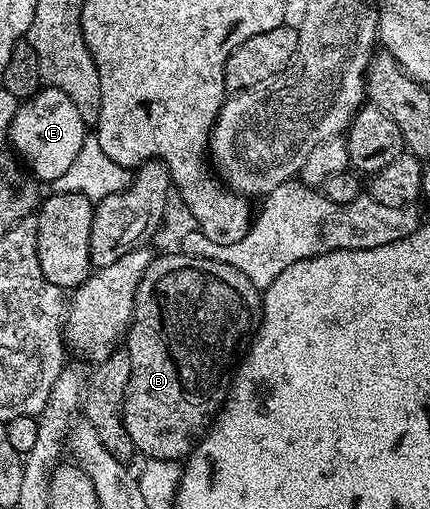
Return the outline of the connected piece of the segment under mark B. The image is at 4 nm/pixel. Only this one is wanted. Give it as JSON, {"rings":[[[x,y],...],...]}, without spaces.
{"rings":[[[156,255],[137,286],[131,325],[125,347],[131,373],[123,399],[123,421],[136,453],[147,460],[182,461],[190,456],[211,421],[219,415],[231,390],[235,370],[263,320],[261,290],[241,272],[225,262],[209,258]]]}

